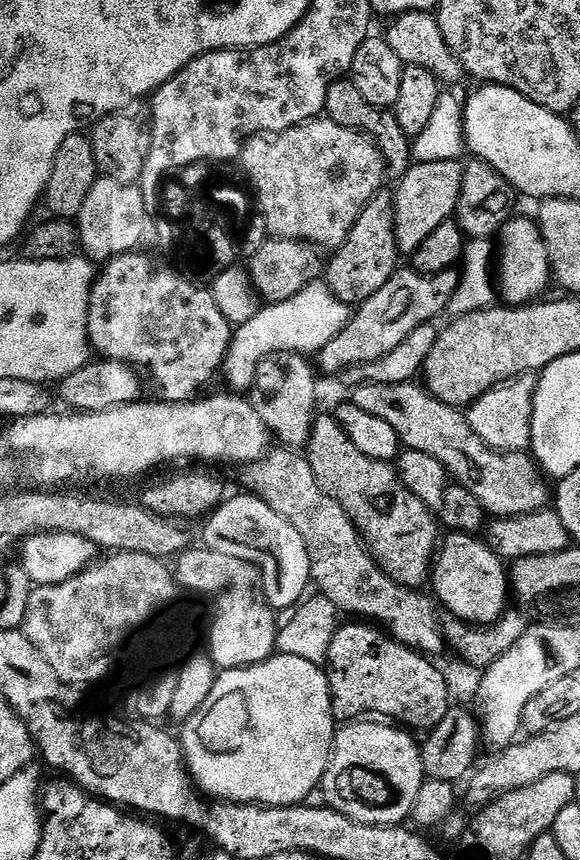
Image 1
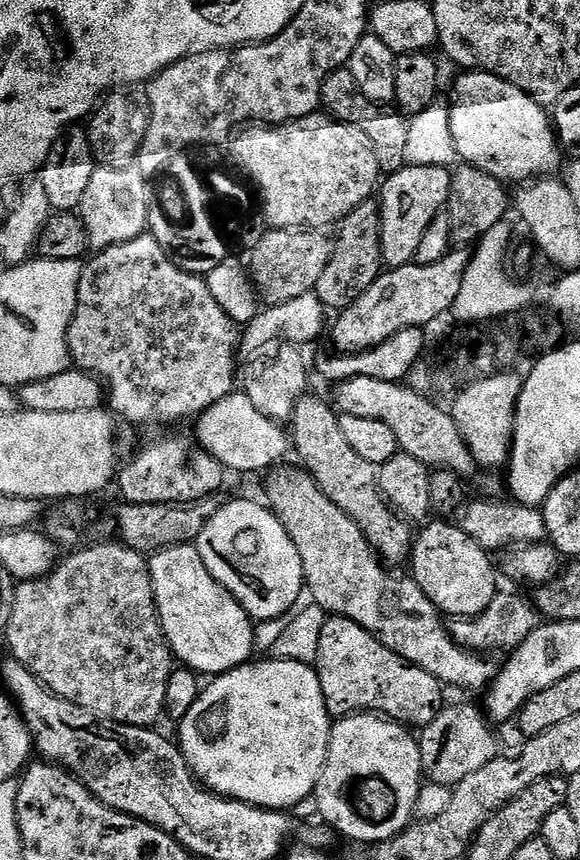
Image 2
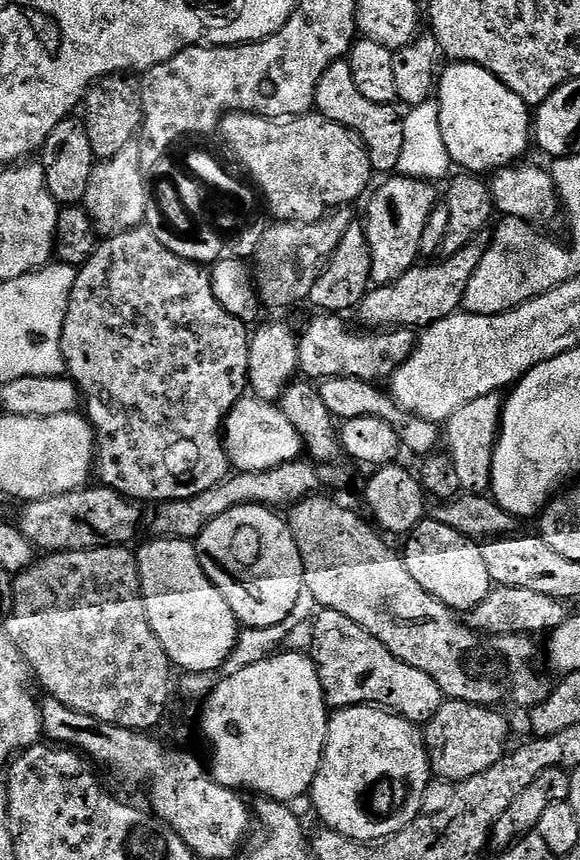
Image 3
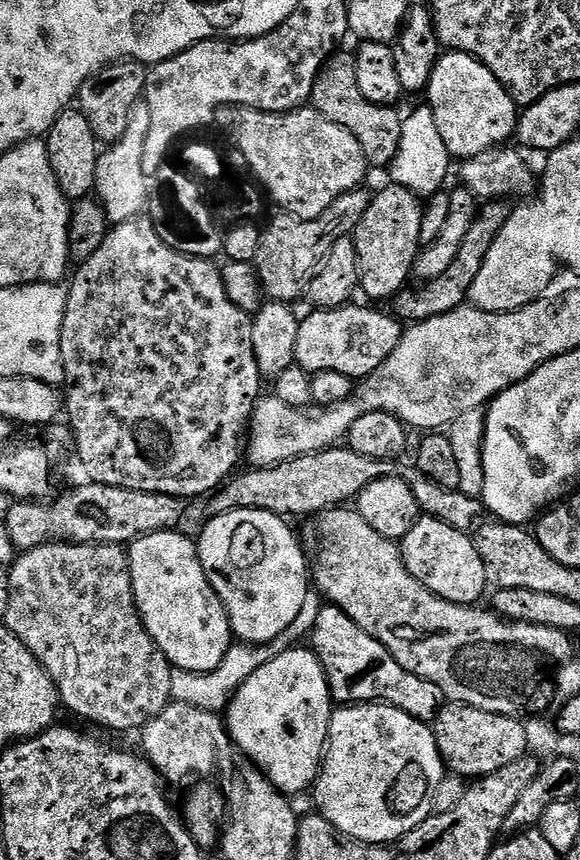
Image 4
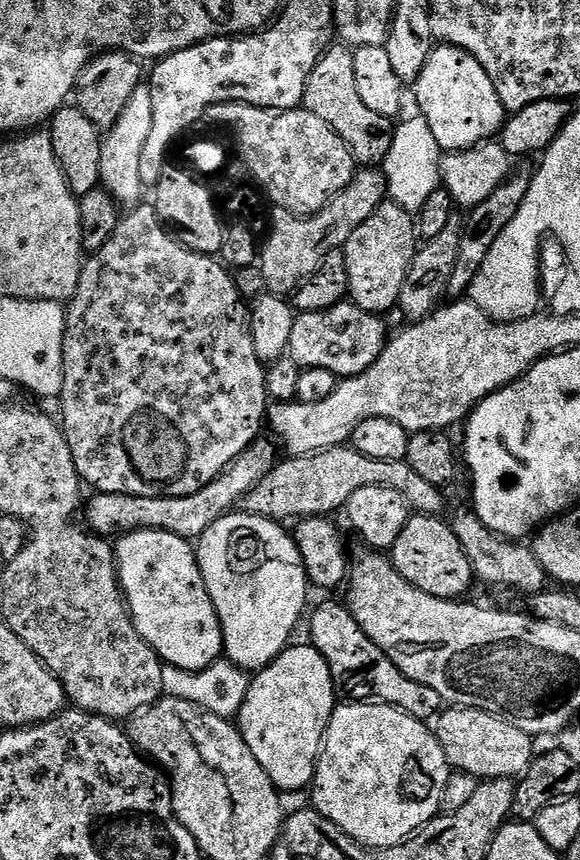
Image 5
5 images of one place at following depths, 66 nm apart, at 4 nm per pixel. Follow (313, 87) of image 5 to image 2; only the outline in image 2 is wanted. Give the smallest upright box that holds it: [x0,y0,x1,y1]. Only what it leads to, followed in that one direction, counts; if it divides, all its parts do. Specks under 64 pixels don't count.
[320,66,408,173]

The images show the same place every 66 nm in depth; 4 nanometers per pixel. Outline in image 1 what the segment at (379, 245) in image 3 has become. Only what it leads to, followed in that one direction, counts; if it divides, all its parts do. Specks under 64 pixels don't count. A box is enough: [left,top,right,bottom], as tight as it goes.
[394,160,464,256]

